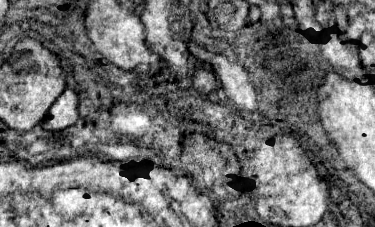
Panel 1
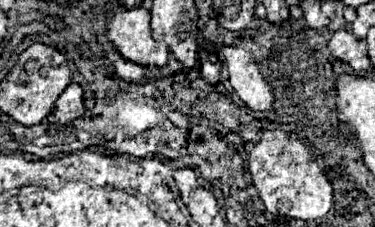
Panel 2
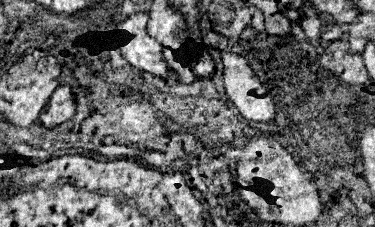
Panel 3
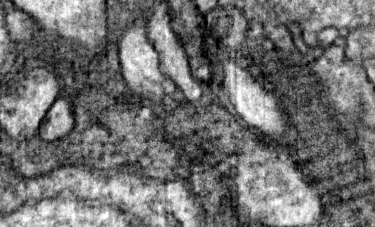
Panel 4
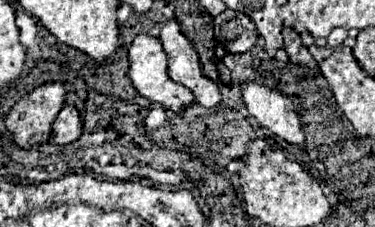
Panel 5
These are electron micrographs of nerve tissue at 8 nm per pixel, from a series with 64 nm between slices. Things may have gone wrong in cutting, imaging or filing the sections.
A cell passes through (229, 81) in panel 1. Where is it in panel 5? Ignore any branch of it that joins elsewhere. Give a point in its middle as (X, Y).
(274, 109)

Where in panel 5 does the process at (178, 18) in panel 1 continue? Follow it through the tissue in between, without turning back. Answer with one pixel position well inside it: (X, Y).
(184, 67)

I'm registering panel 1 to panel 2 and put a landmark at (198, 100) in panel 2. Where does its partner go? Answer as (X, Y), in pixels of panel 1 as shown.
(191, 108)

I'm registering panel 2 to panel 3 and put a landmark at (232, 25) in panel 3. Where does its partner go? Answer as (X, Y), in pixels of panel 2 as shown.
(237, 22)

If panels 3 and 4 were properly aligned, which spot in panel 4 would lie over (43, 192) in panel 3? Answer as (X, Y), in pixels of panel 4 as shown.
(45, 202)

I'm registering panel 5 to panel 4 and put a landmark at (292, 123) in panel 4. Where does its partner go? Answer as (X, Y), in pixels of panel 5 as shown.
(302, 123)

